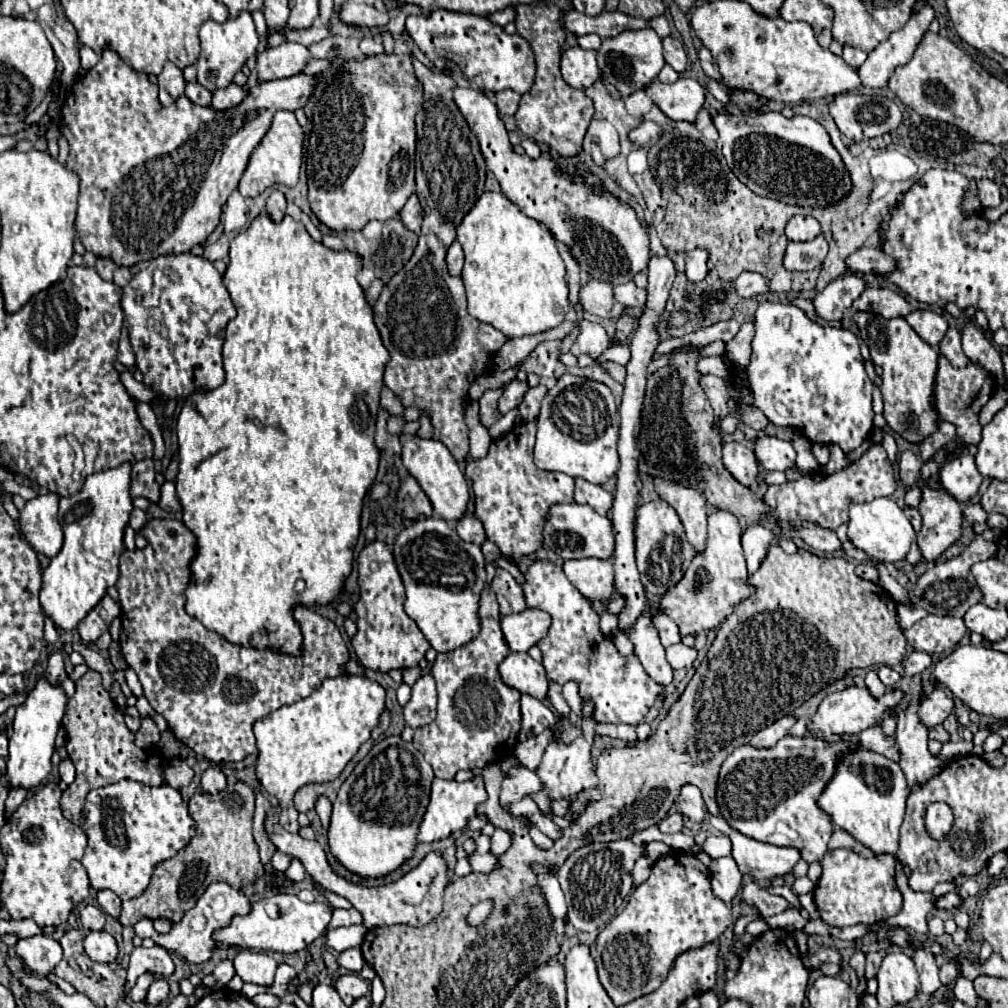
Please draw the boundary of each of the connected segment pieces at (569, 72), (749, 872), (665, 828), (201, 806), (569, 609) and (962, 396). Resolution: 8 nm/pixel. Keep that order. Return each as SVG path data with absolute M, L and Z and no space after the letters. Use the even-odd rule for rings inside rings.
M579 46L567 48L561 56L561 76L563 80L577 90L589 88L599 78L599 68L595 60L595 50L583 50Z
M708 810L708 820L715 827L731 838L733 860L737 862L743 876L751 876L757 882L767 882L777 876L785 876L799 862L799 852L793 848L779 848L773 844L757 842L741 832L733 830L725 819L713 816Z
M671 814L669 818L663 818L659 822L659 830L663 834L675 834L675 832L681 832L685 828L683 824L683 814Z
M235 782L235 790L225 788L219 794L195 794L189 800L189 814L197 824L197 834L185 850L155 868L151 882L141 896L123 902L123 910L117 920L123 926L135 926L143 918L167 918L171 922L179 922L185 912L197 904L209 884L225 882L241 890L259 880L263 876L263 866L251 834L253 810L255 794L243 782Z
M537 560L525 574L525 584L521 588L529 608L545 610L553 618L549 634L537 644L543 652L547 678L559 684L575 680L579 684L579 694L583 698L593 698L597 722L639 724L655 698L665 694L665 688L657 686L657 682L645 674L635 654L621 656L613 646L613 640L599 632L599 614L593 612L591 602L567 580L563 568ZM595 638L599 638L599 642Z
M945 356L939 358L939 370L935 382L935 406L939 412L939 420L949 420L957 426L957 438L949 446L955 446L957 442L967 442L971 446L977 446L981 438L981 424L979 424L981 406L977 406L981 390L983 390L983 400L987 400L993 392L993 380L981 366L967 364L965 368L953 368Z

